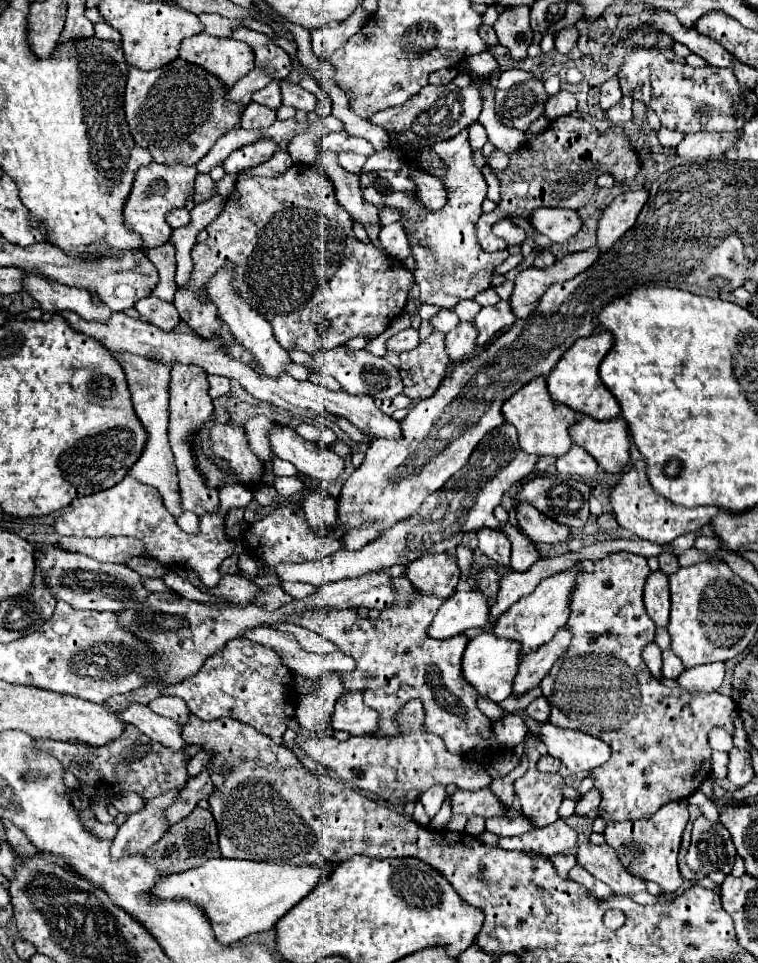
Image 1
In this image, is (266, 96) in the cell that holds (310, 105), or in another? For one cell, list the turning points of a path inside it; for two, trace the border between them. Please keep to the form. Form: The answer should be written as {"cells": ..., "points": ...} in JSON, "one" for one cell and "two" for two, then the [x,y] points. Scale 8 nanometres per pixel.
{"cells":"two","points":[[279,80],[283,104]]}

